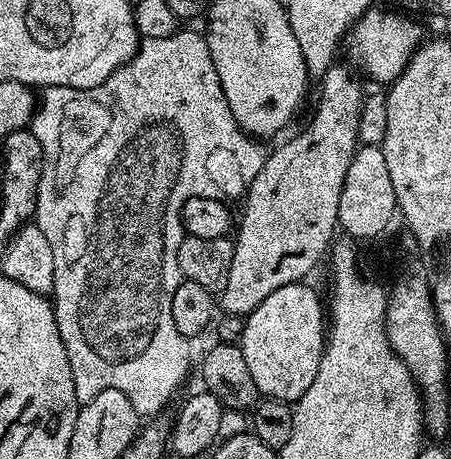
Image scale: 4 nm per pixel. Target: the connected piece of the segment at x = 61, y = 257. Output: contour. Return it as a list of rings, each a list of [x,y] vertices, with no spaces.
[[[179,29],[178,33],[167,38],[144,38],[139,41],[138,51],[104,84],[87,90],[73,90],[67,86],[47,86],[41,91],[40,101],[34,111],[32,129],[36,140],[40,140],[42,149],[42,171],[40,188],[36,196],[34,218],[37,226],[48,236],[52,244],[54,269],[54,293],[52,305],[64,348],[68,352],[68,364],[72,368],[72,380],[76,388],[76,400],[80,404],[92,401],[100,392],[119,390],[132,400],[139,416],[158,413],[178,390],[178,385],[186,378],[190,370],[191,343],[180,332],[176,332],[176,323],[172,320],[172,292],[176,292],[179,282],[183,281],[180,264],[176,260],[176,248],[180,248],[184,237],[182,229],[182,206],[196,196],[211,198],[218,192],[218,182],[228,182],[228,200],[243,197],[251,186],[252,180],[264,166],[267,155],[262,152],[251,135],[240,129],[238,121],[228,108],[224,88],[220,88],[220,76],[216,76],[216,64],[212,64],[210,49],[205,37],[194,30]]]

